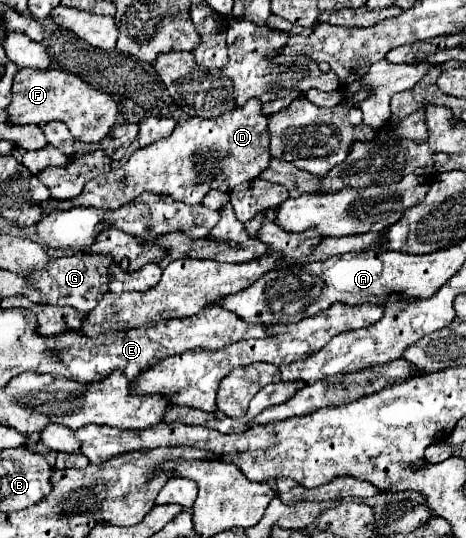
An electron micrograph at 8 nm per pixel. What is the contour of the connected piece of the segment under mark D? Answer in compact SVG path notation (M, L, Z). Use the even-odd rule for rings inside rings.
M256 98L246 102L246 106L218 118L182 120L176 124L174 132L168 138L136 150L124 166L86 182L80 196L72 200L42 202L42 214L74 206L116 210L118 206L134 202L134 198L138 198L142 192L172 196L174 200L188 206L198 206L210 190L230 192L234 190L234 186L250 182L264 172L270 162L266 122L268 116L262 114L262 102ZM208 174L212 176L208 178Z

